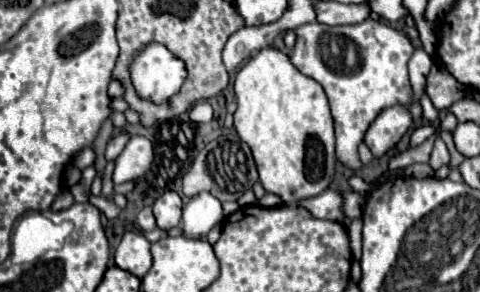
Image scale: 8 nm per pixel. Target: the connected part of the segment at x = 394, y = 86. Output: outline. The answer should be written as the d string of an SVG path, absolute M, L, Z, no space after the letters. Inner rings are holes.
M366 19L358 25L322 25L322 23L306 23L296 29L298 41L296 47L290 55L292 63L304 73L316 79L330 101L332 117L334 117L334 131L336 131L336 159L352 169L358 171L362 167L362 161L358 157L358 145L364 141L364 135L370 127L370 123L380 115L380 111L394 107L394 105L404 105L410 109L414 121L422 117L422 107L420 101L412 99L412 85L408 79L408 59L412 57L414 49L408 41L406 35L390 27L388 23L380 23L374 19ZM322 33L336 33L350 37L358 49L360 49L360 69L352 71L350 75L336 75L326 69L326 65L320 59L320 37Z

